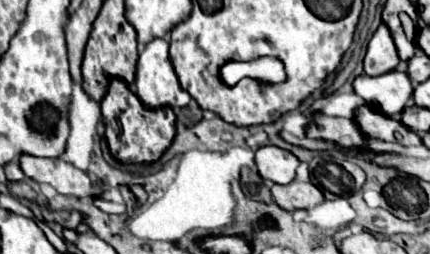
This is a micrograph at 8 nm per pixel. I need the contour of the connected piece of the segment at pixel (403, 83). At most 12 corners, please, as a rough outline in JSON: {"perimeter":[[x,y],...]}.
{"perimeter":[[400,71],[360,75],[354,91],[368,107],[400,119],[414,93]]}

